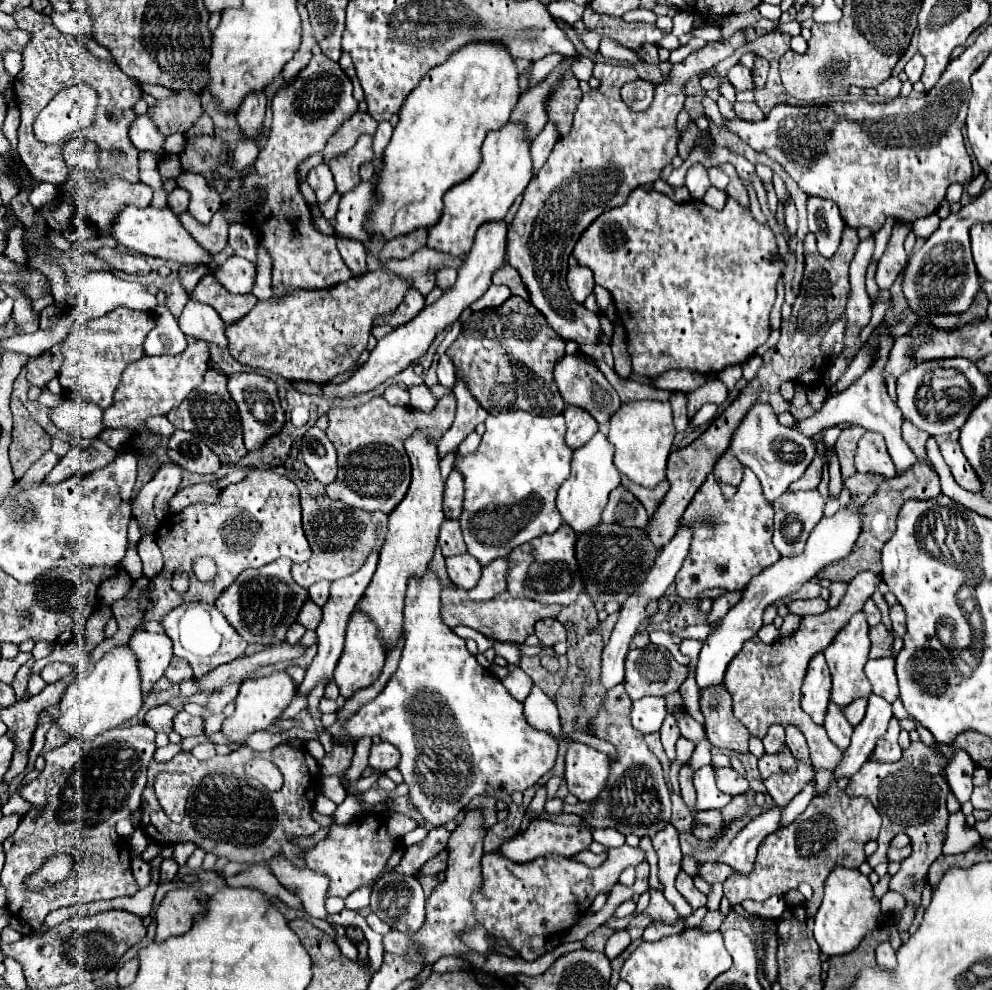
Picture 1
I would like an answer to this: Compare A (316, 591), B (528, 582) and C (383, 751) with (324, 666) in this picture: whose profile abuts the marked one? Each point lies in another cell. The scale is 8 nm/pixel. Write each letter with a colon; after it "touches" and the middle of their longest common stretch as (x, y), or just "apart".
A: touches (329, 594)
B: apart
C: apart

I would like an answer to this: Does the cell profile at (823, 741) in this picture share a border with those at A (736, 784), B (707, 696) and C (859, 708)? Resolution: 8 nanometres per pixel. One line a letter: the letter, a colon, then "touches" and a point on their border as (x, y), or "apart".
A: apart
B: touches (732, 710)
C: apart

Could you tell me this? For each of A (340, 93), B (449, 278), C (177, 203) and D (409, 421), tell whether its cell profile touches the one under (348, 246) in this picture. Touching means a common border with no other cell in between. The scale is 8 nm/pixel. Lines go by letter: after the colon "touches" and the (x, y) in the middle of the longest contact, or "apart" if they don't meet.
A: touches (342, 258)
B: apart
C: apart
D: apart

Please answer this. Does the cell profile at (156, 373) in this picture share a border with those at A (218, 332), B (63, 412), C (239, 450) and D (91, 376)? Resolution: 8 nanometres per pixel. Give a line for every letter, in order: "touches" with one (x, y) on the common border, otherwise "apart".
A: touches (203, 340)
B: touches (103, 420)
C: touches (189, 392)
D: touches (120, 380)

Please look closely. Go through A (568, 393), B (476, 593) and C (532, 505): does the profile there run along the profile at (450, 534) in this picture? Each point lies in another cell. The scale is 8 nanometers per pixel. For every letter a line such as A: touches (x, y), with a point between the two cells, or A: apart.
A: apart
B: apart
C: touches (462, 535)

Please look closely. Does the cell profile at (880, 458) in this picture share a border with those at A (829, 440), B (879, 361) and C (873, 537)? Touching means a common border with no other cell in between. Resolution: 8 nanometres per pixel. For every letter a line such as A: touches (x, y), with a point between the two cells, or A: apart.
A: apart
B: touches (886, 448)
C: touches (892, 476)

